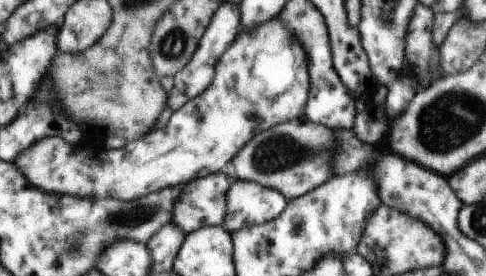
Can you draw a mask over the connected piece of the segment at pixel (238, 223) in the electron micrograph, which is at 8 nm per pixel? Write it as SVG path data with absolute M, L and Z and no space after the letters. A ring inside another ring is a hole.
M236 179L228 191L228 213L221 225L226 231L237 232L246 226L260 225L278 217L287 206L287 199L274 188L270 189L256 182Z

